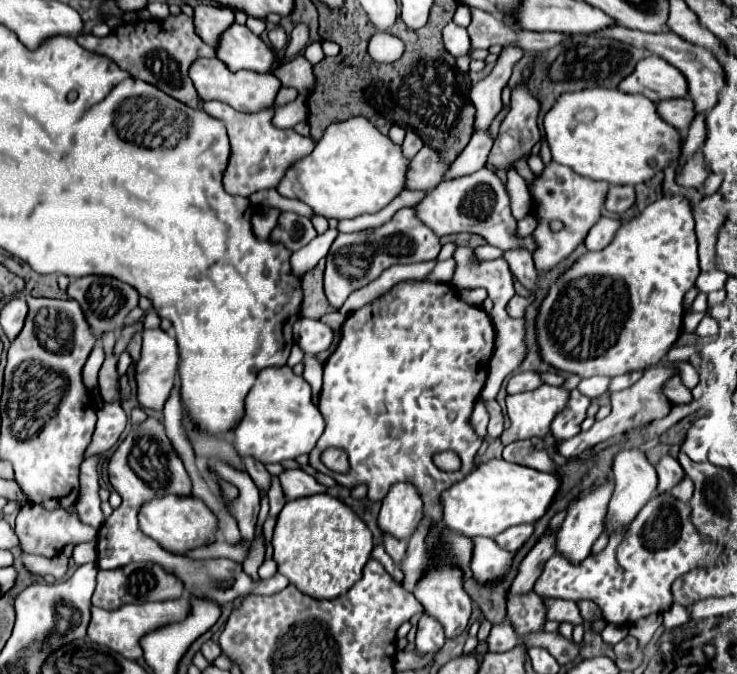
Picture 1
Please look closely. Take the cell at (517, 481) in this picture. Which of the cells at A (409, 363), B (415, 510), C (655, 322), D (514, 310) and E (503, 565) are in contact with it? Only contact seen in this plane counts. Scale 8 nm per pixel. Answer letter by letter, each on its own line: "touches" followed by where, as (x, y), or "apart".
A: touches (451, 486)
B: apart
C: apart
D: apart
E: touches (482, 536)

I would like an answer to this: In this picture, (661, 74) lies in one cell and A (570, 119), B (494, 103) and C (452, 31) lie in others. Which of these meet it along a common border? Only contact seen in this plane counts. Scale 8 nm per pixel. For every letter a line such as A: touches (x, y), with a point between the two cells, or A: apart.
A: touches (638, 94)
B: apart
C: apart

